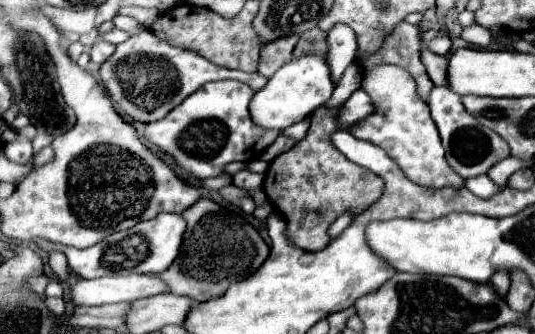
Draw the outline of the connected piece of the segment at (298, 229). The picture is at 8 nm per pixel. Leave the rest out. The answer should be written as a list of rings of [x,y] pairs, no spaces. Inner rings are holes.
[[[317,108],[311,118],[311,128],[307,136],[301,142],[297,142],[291,150],[279,154],[269,164],[263,182],[263,190],[269,202],[275,206],[277,212],[283,214],[287,222],[285,236],[289,238],[289,242],[293,242],[297,248],[305,252],[323,250],[329,244],[327,228],[339,214],[343,214],[345,210],[363,212],[373,202],[377,202],[377,198],[381,198],[385,190],[385,184],[379,176],[353,164],[335,146],[331,146],[331,132],[339,130],[337,122],[333,120],[335,110]]]

